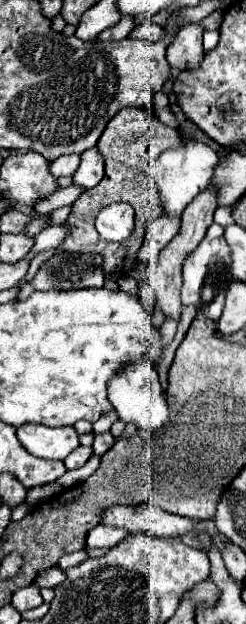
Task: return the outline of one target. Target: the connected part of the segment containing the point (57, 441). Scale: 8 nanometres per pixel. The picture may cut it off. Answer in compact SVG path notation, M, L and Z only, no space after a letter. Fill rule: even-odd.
M24 424L18 428L18 440L30 454L46 460L64 460L80 446L72 426L50 428L44 424Z

